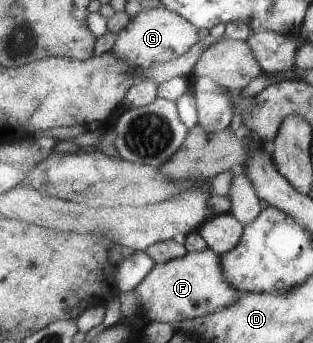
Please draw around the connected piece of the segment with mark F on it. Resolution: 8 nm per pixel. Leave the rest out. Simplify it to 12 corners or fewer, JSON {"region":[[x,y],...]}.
{"region":[[208,247],[157,264],[133,290],[144,323],[208,316],[243,293]]}

